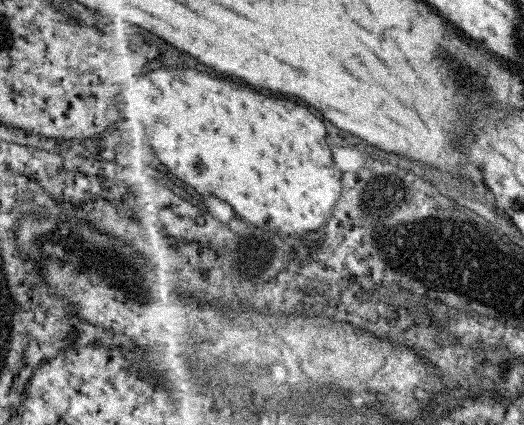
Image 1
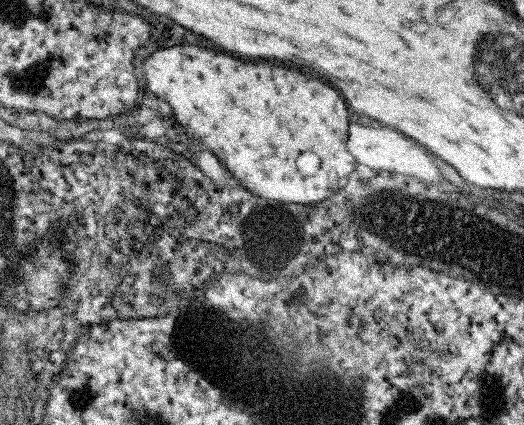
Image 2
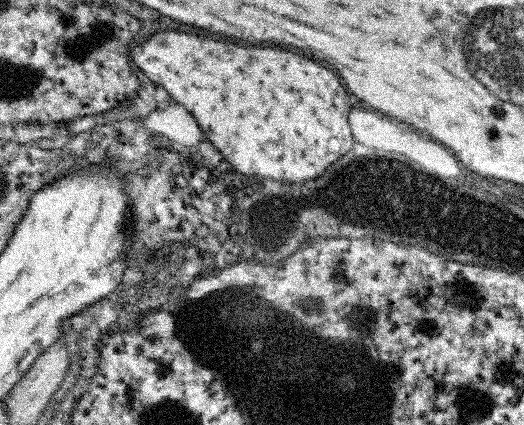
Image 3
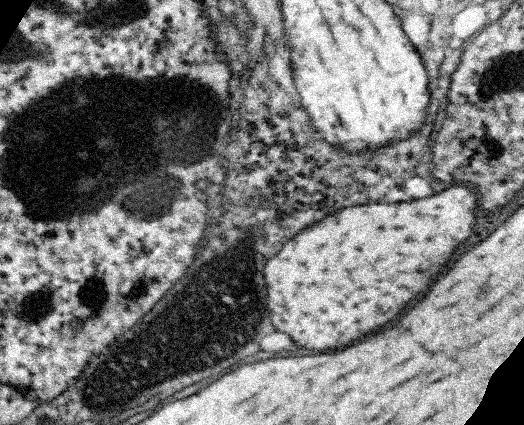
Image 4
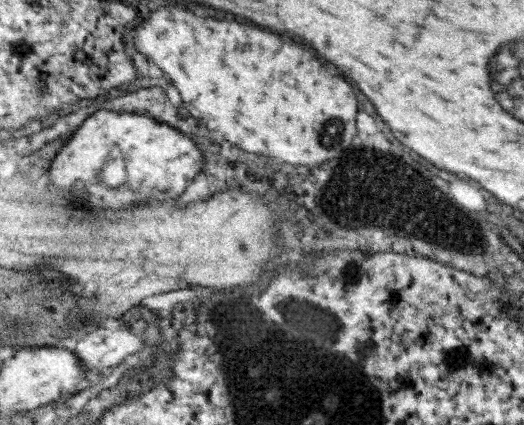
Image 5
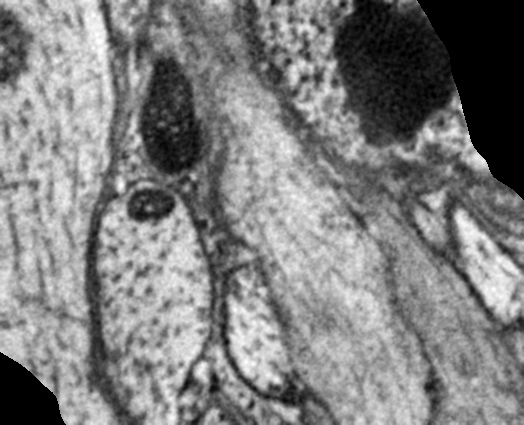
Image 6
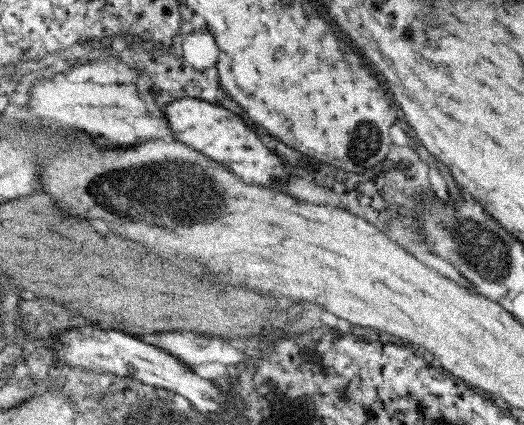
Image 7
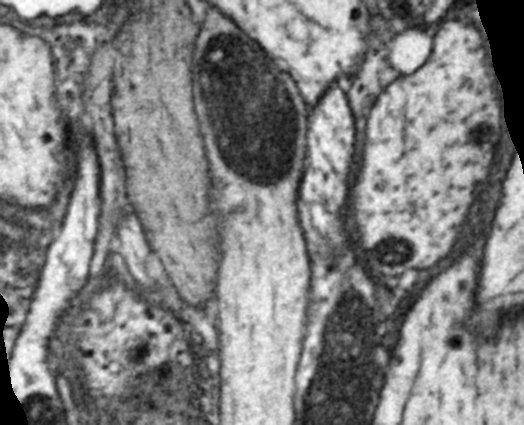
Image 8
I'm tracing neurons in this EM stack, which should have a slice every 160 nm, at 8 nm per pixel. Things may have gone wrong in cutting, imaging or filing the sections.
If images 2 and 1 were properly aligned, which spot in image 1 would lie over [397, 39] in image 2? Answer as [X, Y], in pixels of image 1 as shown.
[377, 53]

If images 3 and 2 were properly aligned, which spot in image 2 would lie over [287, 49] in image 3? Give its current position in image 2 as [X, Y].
[291, 58]

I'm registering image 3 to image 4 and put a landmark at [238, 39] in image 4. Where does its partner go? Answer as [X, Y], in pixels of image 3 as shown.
[134, 321]

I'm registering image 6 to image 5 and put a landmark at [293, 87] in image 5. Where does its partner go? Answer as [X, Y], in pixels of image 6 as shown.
[140, 256]

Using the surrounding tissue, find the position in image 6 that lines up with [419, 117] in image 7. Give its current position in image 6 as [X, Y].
[85, 188]

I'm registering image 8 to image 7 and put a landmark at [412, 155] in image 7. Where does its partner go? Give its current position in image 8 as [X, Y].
[385, 302]

